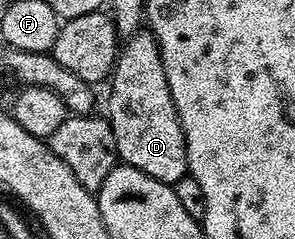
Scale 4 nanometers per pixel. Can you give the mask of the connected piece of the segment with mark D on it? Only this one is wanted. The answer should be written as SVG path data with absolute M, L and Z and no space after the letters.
M151 31L135 32L119 45L116 65L110 75L111 82L112 93L108 96L106 116L114 130L117 157L132 168L142 170L142 174L150 174L150 178L158 178L158 182L163 184L176 184L182 177L189 175L184 131L176 113L174 98L170 98L170 82L166 82L166 70L162 66L160 47Z

